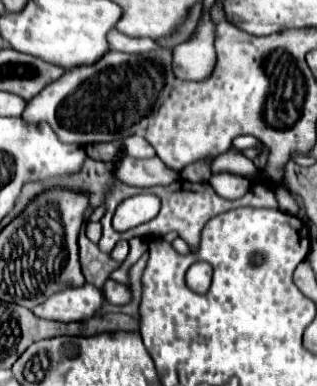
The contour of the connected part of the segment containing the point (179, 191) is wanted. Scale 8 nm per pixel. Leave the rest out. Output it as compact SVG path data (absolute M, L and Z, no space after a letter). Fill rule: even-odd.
M115 179L115 187L111 189L111 193L107 195L107 201L105 201L105 207L107 207L107 213L105 217L101 219L101 225L103 225L103 235L99 239L99 249L105 251L105 253L111 253L111 249L115 247L117 241L121 239L131 239L131 237L163 237L165 233L169 231L177 231L179 237L189 245L189 249L193 253L197 253L197 245L201 241L201 231L203 225L215 217L215 215L221 215L229 209L237 209L237 207L273 207L277 209L277 201L275 201L275 195L273 191L269 191L269 187L265 183L255 183L247 195L243 195L241 199L235 199L235 201L227 201L223 197L219 197L213 187L209 183L191 183L191 181L185 181L185 179L179 179L171 185L165 185L165 187L151 187L151 189L139 189L139 187L129 187L129 185L123 185L121 181ZM137 193L153 193L161 199L161 211L157 217L153 217L151 221L139 225L139 227L133 227L125 233L117 233L113 227L111 227L111 219L113 219L113 213L115 209L119 207L121 201L125 201L127 197L133 197Z

